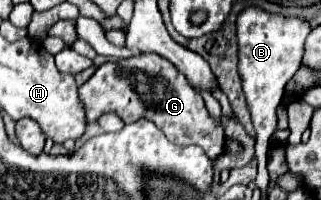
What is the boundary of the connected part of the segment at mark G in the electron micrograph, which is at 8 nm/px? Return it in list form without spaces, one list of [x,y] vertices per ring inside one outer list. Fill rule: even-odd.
[[[138,53],[128,59],[100,65],[80,87],[80,101],[86,111],[86,123],[94,123],[104,113],[116,113],[124,123],[132,123],[140,119],[140,115],[146,115],[174,145],[198,145],[210,159],[216,159],[224,151],[222,125],[208,115],[202,95],[198,95],[198,91],[186,83],[186,77],[160,55]]]

